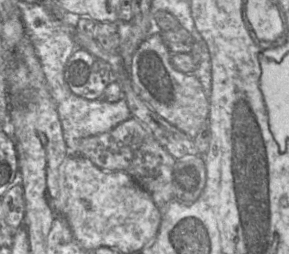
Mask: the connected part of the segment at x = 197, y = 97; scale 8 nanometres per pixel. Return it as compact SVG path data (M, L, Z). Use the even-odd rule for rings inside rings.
M154 31L140 43L132 57L130 77L136 92L159 116L195 138L202 126L208 122L209 100L194 74L177 71L172 63L172 53L164 44L161 31Z

